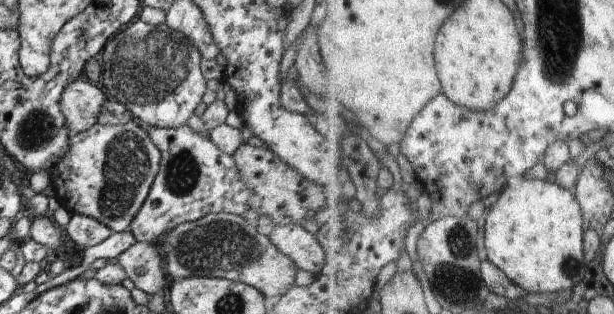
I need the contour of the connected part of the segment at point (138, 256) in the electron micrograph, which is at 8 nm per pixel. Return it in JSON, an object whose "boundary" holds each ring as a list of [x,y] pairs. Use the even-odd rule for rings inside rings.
{"boundary":[[[138,242],[130,246],[117,258],[117,264],[133,284],[147,294],[165,296],[169,279],[165,273],[164,259],[158,242]]]}

